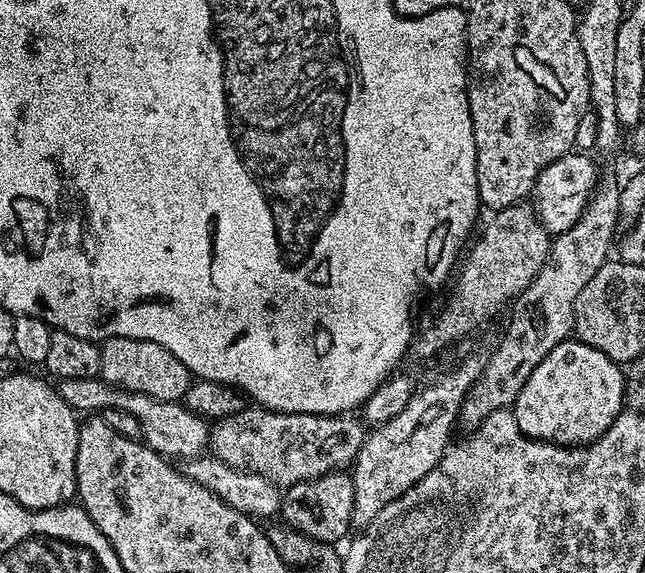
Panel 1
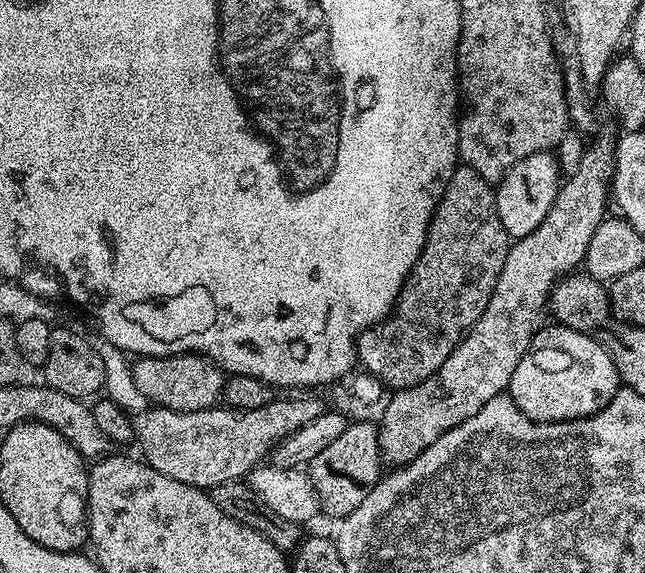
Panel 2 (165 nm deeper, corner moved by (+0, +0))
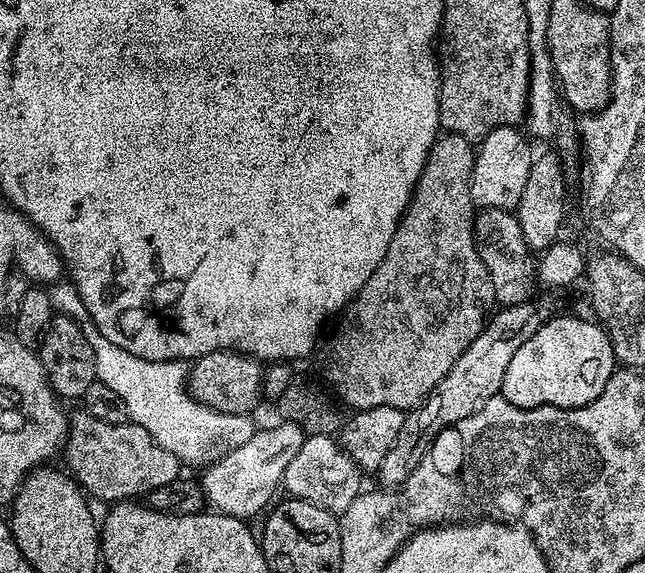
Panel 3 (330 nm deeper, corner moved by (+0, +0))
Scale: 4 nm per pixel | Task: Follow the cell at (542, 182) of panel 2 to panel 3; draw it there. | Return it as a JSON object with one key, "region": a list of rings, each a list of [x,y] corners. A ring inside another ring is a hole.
{"region":[[[516,126],[495,128],[479,141],[474,170],[470,178],[472,203],[477,209],[498,208],[512,210],[517,207],[526,190],[526,180],[530,176],[534,151],[528,145],[529,137]]]}

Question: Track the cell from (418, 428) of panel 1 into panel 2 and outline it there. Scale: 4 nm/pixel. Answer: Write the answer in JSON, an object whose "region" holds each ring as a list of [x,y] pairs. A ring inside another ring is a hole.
{"region":[[[605,130],[596,132],[593,144],[590,144],[581,160],[580,169],[573,176],[567,177],[560,185],[560,193],[554,200],[554,206],[550,206],[550,214],[542,220],[541,225],[526,238],[515,241],[509,247],[506,254],[506,262],[502,266],[502,274],[490,294],[490,302],[486,302],[486,310],[474,322],[474,326],[460,345],[438,366],[430,378],[418,382],[412,388],[401,388],[395,393],[396,396],[384,408],[384,413],[378,419],[380,429],[380,455],[383,463],[388,466],[399,466],[409,464],[426,446],[438,442],[446,430],[454,430],[466,418],[474,418],[490,398],[499,396],[508,392],[508,383],[512,380],[514,370],[518,370],[518,362],[532,346],[532,337],[538,331],[538,325],[541,323],[540,311],[543,313],[546,308],[548,297],[552,291],[552,285],[557,280],[575,273],[583,265],[584,254],[590,244],[590,238],[594,238],[594,230],[606,219],[604,212],[610,208],[610,189],[612,186],[612,175],[616,169],[616,142],[617,137],[611,136]]]}

